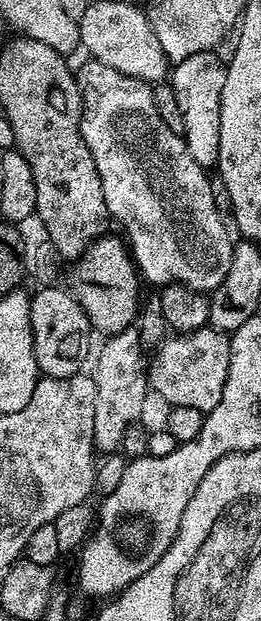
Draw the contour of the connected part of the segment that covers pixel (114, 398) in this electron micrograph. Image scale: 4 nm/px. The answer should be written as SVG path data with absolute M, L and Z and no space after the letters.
M136 326L123 329L104 340L99 365L96 366L92 379L95 381L93 445L101 453L116 452L123 441L123 433L127 433L129 426L138 422L145 411L147 355L139 341Z

